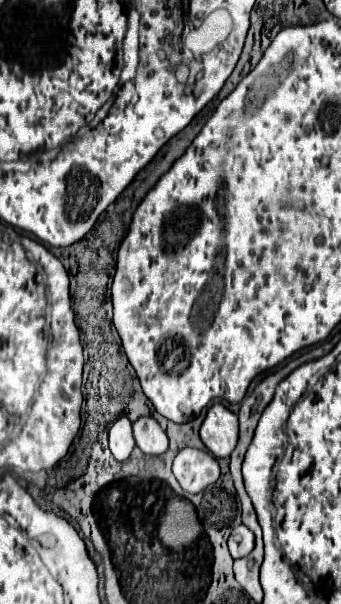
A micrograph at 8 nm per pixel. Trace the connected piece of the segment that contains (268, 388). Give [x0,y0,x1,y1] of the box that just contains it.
[230,346,324,498]

